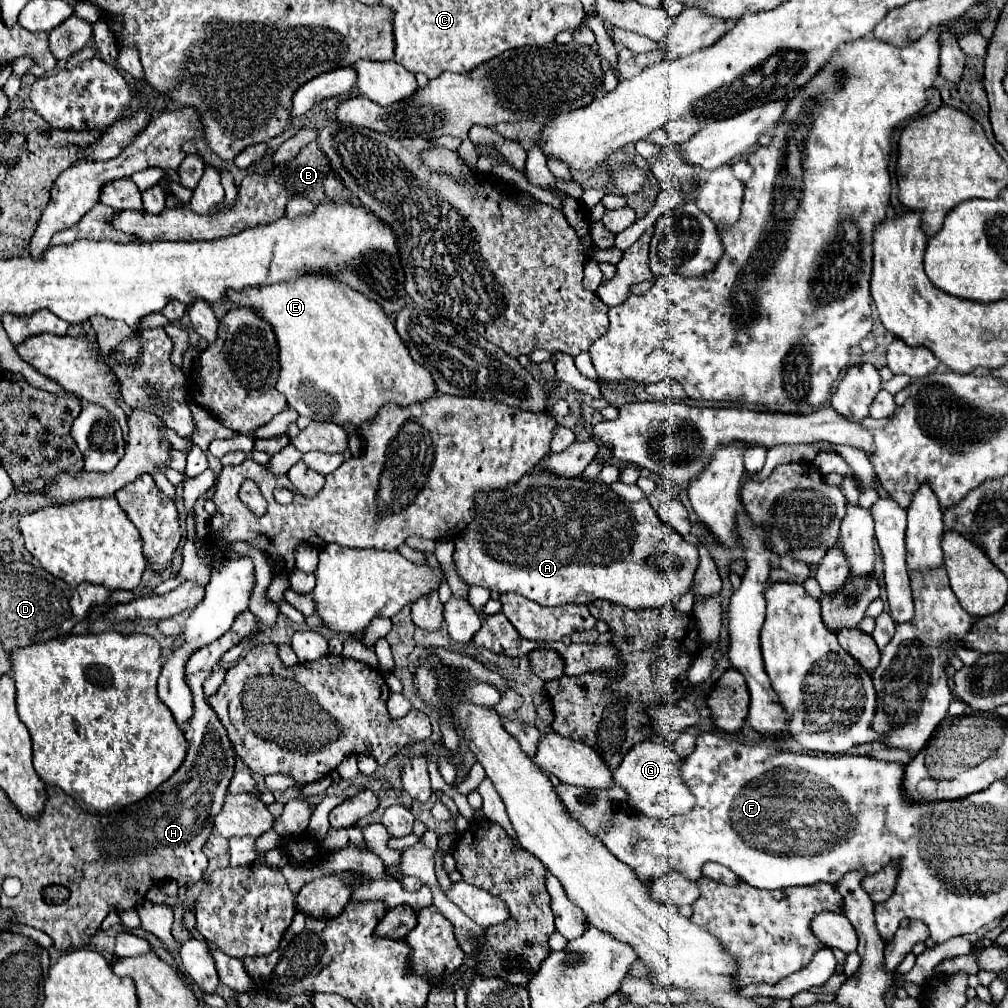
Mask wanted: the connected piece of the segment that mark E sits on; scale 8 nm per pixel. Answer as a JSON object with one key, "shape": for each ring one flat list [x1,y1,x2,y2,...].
{"shape":[[308,272,292,282,252,286,248,290,240,290,240,294,232,294,230,300,238,306,256,310,256,314,272,326,276,344,280,346,280,374,276,388,286,396,288,406,292,406,300,416,338,426,344,422,360,426,362,422,372,420,388,402,410,406,436,394,432,376,424,366,412,360,384,310,362,294,356,294,356,290,344,286,344,282,336,282,328,272]]}

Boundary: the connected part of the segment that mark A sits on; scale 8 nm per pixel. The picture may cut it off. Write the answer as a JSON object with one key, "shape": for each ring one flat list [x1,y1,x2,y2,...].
{"shape":[[536,466,532,472,524,474,514,486,506,488,506,490,494,490,494,492,476,492,476,514,472,518,472,522,466,526,464,534,460,538,456,538,456,550,454,550,454,566,456,572,460,576,460,580,464,580,468,586,482,586,488,588,492,592,516,592,520,596,526,596,542,606,562,606,568,602,576,602,576,604,590,604,594,600,610,600,614,604,622,604,626,608,638,610,638,608,662,608,666,602,672,602,676,598,680,598,688,586,694,580,694,572,698,566,698,550,696,546,684,542,684,538,672,530,672,526,668,526,666,522,660,522,660,516,654,512,654,508,650,506,648,500,640,500,640,502,622,502,616,500,618,494,614,494,600,478,596,480,584,480,582,476,576,478,564,478,564,476,556,476,548,470,542,470,540,466]]}

